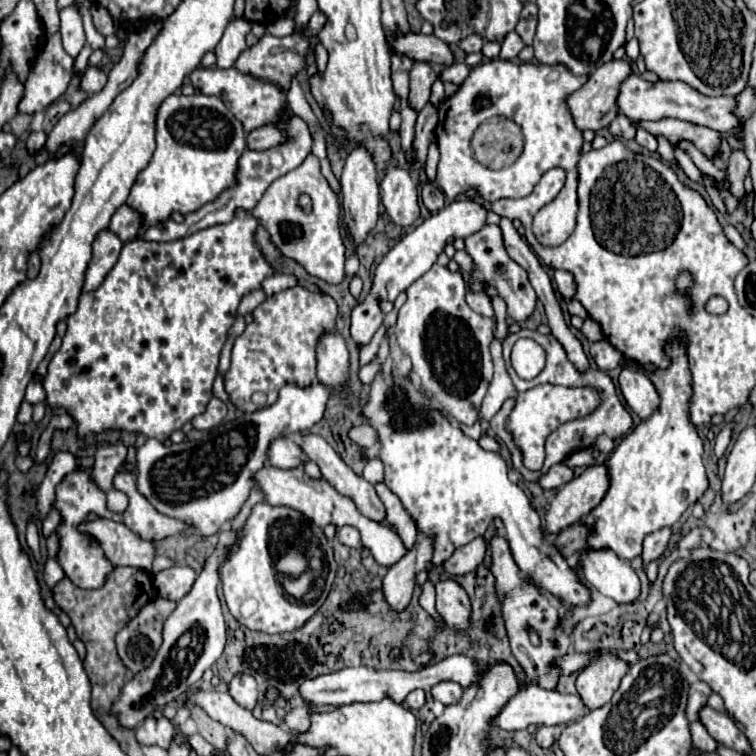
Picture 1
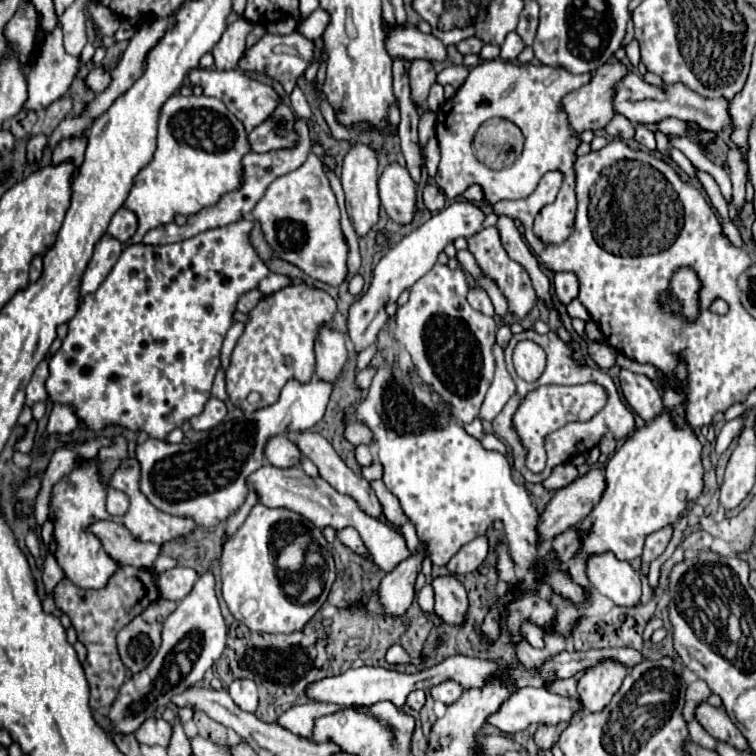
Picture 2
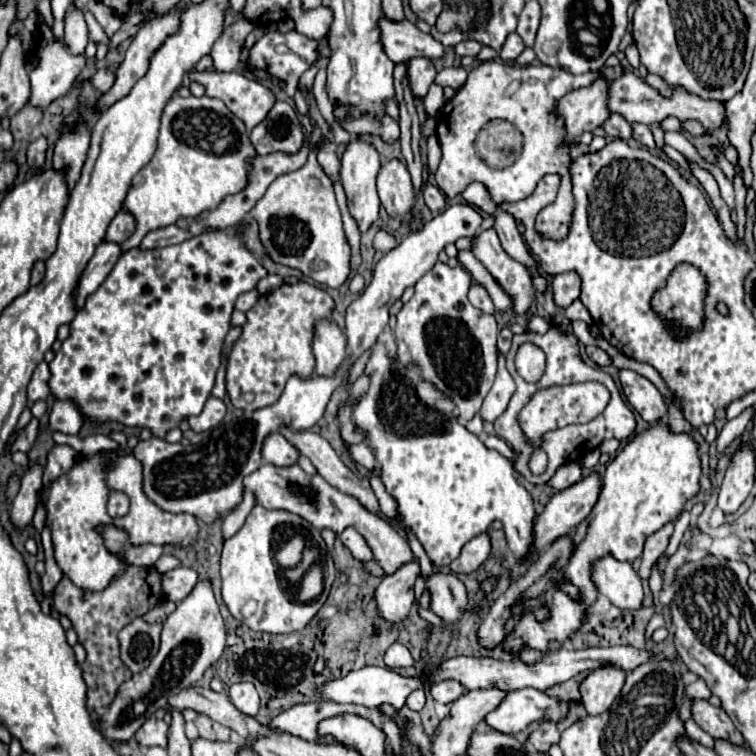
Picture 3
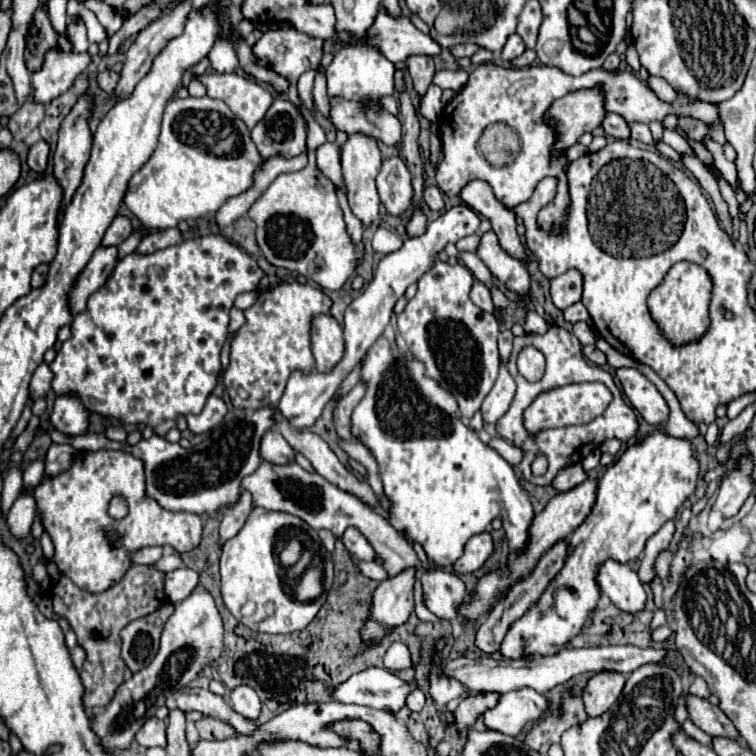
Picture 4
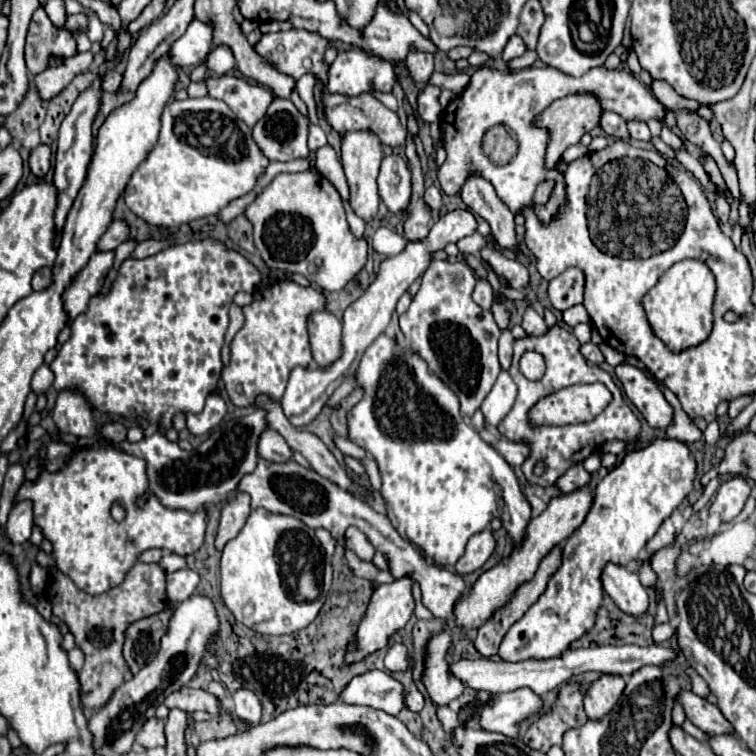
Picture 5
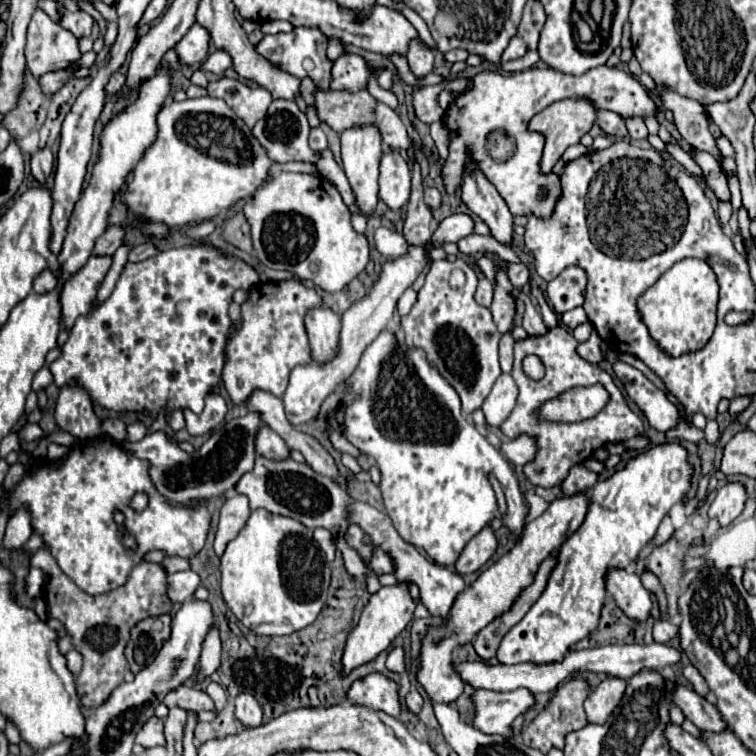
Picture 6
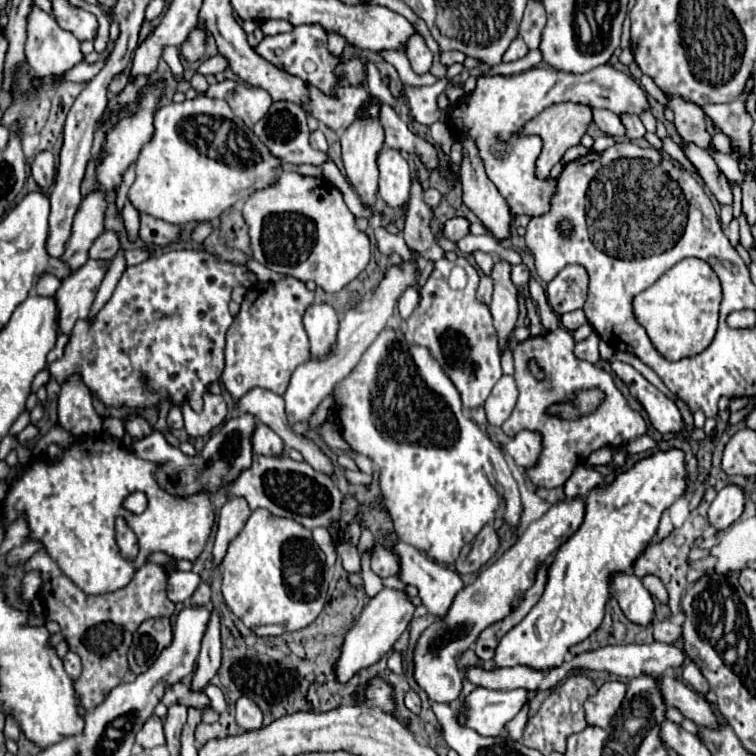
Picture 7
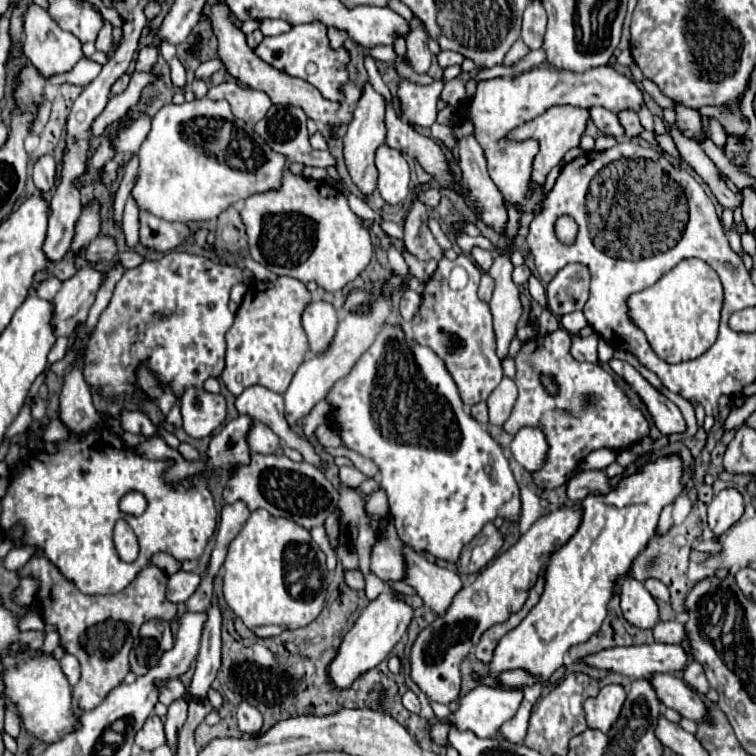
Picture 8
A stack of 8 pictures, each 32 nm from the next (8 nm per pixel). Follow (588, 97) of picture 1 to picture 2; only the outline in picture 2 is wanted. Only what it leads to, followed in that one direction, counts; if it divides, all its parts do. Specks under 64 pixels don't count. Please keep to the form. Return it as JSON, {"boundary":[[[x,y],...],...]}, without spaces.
{"boundary":[[[622,62],[604,64],[594,72],[590,84],[566,94],[562,98],[562,110],[568,116],[568,124],[576,136],[584,130],[598,130],[608,124],[614,116],[612,108],[612,86],[626,74]]]}

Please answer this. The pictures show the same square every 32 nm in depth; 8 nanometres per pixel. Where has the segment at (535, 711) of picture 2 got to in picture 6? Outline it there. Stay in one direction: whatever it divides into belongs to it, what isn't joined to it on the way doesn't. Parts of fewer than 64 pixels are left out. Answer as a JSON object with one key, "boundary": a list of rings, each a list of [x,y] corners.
{"boundary":[[[518,688],[512,692],[476,690],[472,694],[472,706],[474,706],[472,726],[482,734],[512,736],[508,724],[512,724],[516,716],[524,714],[532,704],[534,696],[526,688]]]}

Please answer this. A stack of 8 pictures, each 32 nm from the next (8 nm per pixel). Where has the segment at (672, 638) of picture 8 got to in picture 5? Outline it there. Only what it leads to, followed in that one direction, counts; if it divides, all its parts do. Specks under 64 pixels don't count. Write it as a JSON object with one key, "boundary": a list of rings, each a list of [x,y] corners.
{"boundary":[[[666,622],[666,624],[656,624],[652,636],[654,636],[654,642],[656,642],[656,644],[662,644],[662,642],[670,640],[670,638],[674,636],[674,632],[676,632],[676,630]]]}

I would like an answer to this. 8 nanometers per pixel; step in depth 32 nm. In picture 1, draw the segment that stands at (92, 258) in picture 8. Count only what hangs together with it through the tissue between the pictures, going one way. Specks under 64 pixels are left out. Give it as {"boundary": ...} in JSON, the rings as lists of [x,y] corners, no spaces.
{"boundary":[[[126,204],[116,210],[116,214],[112,216],[112,222],[108,226],[108,230],[114,232],[122,242],[132,240],[138,234],[138,228],[140,228],[140,216],[136,210],[132,210]]]}

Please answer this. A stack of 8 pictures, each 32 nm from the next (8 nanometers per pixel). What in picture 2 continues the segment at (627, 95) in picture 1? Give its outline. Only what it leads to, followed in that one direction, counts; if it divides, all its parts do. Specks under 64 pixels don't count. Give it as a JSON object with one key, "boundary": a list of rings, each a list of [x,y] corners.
{"boundary":[[[628,72],[615,86],[613,99],[615,112],[626,116],[630,122],[640,122],[640,124],[654,124],[660,122],[668,116],[674,116],[684,122],[698,122],[704,130],[718,132],[728,124],[728,102],[726,100],[708,100],[702,96],[696,96],[696,92],[684,88],[684,84],[672,84],[672,86],[652,86],[644,82],[640,76],[634,72]]]}

